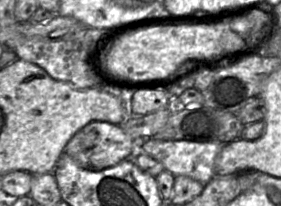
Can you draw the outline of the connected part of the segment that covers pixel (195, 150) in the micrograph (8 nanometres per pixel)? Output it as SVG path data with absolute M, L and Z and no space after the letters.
M154 137L140 141L140 151L156 159L174 176L186 176L206 185L216 177L215 160L225 144L186 140L159 140Z

